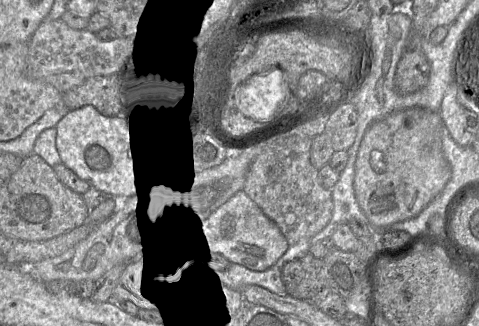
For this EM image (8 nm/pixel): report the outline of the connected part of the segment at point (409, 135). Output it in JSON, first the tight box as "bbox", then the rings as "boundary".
{"bbox":[353,107,451,232],"boundary":[[[411,107],[373,122],[360,143],[353,189],[374,232],[416,217],[444,189],[451,168],[442,151],[440,112]]]}

